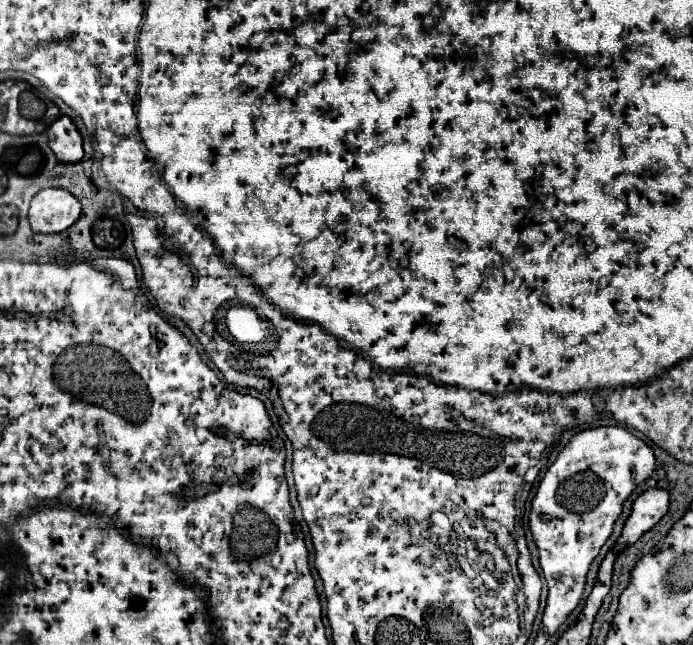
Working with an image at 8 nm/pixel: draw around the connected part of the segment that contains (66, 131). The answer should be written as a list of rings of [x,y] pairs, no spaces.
[[[60,116],[48,128],[48,138],[50,138],[50,148],[56,154],[58,162],[78,164],[82,160],[82,156],[84,156],[82,136],[68,116]]]

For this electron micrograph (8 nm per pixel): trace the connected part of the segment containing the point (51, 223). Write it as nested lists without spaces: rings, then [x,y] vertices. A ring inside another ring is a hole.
[[[46,188],[30,204],[30,228],[36,234],[56,234],[70,228],[80,216],[80,202],[66,190]]]

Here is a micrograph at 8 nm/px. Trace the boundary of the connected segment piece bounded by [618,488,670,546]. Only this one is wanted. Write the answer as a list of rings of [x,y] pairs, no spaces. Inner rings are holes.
[[[646,490],[634,500],[634,508],[630,518],[626,520],[626,526],[622,530],[622,536],[618,538],[618,544],[634,544],[640,540],[644,532],[648,532],[652,526],[656,526],[670,508],[670,496],[666,490]]]

